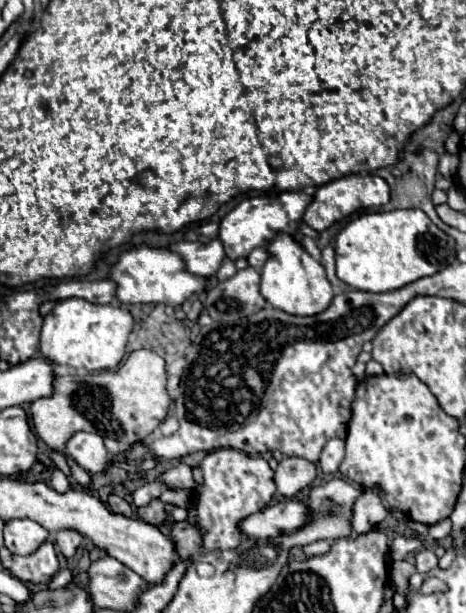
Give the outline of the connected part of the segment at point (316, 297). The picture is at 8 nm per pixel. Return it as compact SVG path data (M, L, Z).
M279 233L269 243L271 257L261 269L261 295L267 303L271 303L275 309L281 309L289 315L317 315L319 311L325 311L331 305L333 289L331 283L325 277L325 269L319 261L315 261L293 237Z

